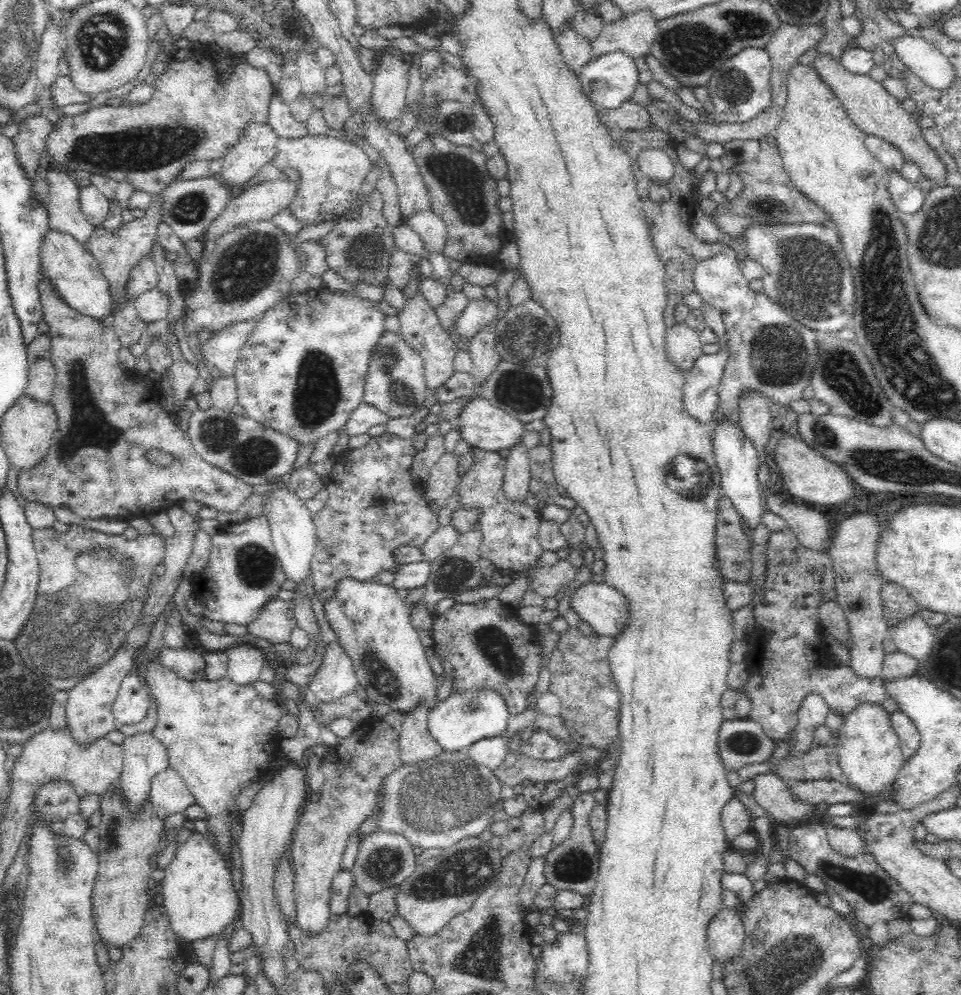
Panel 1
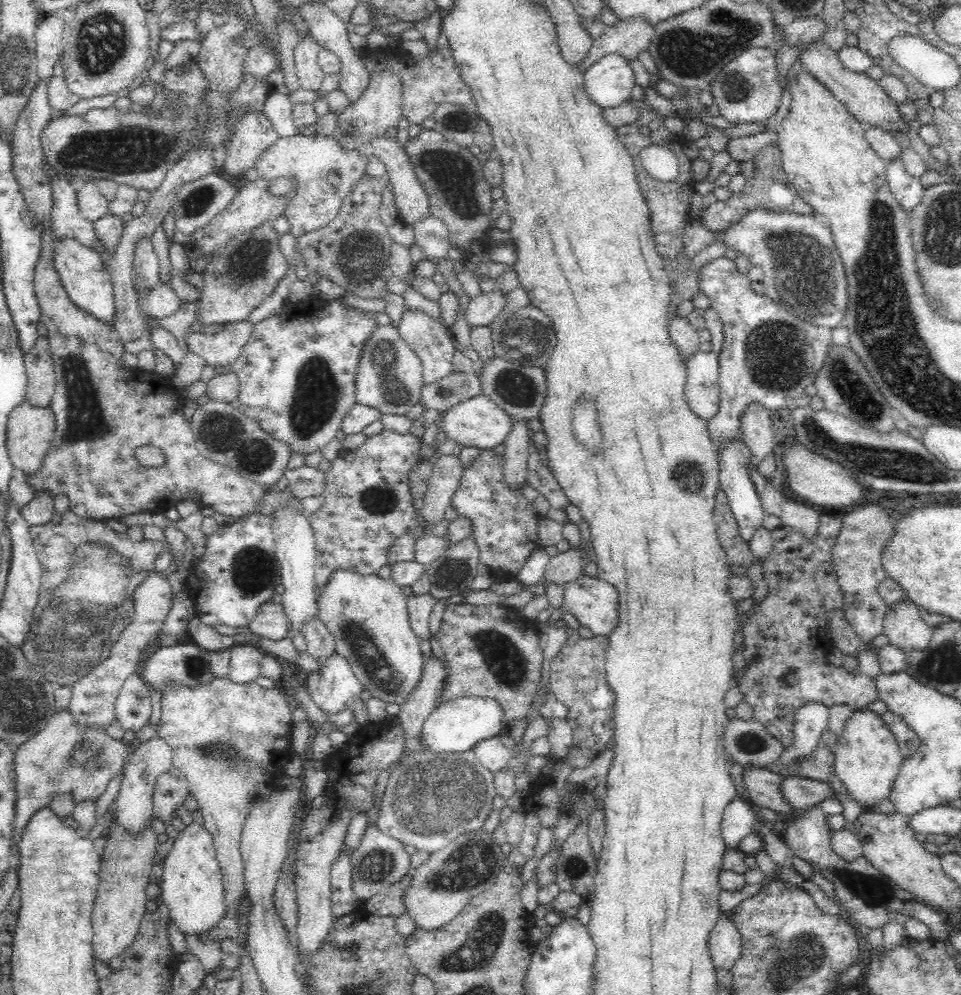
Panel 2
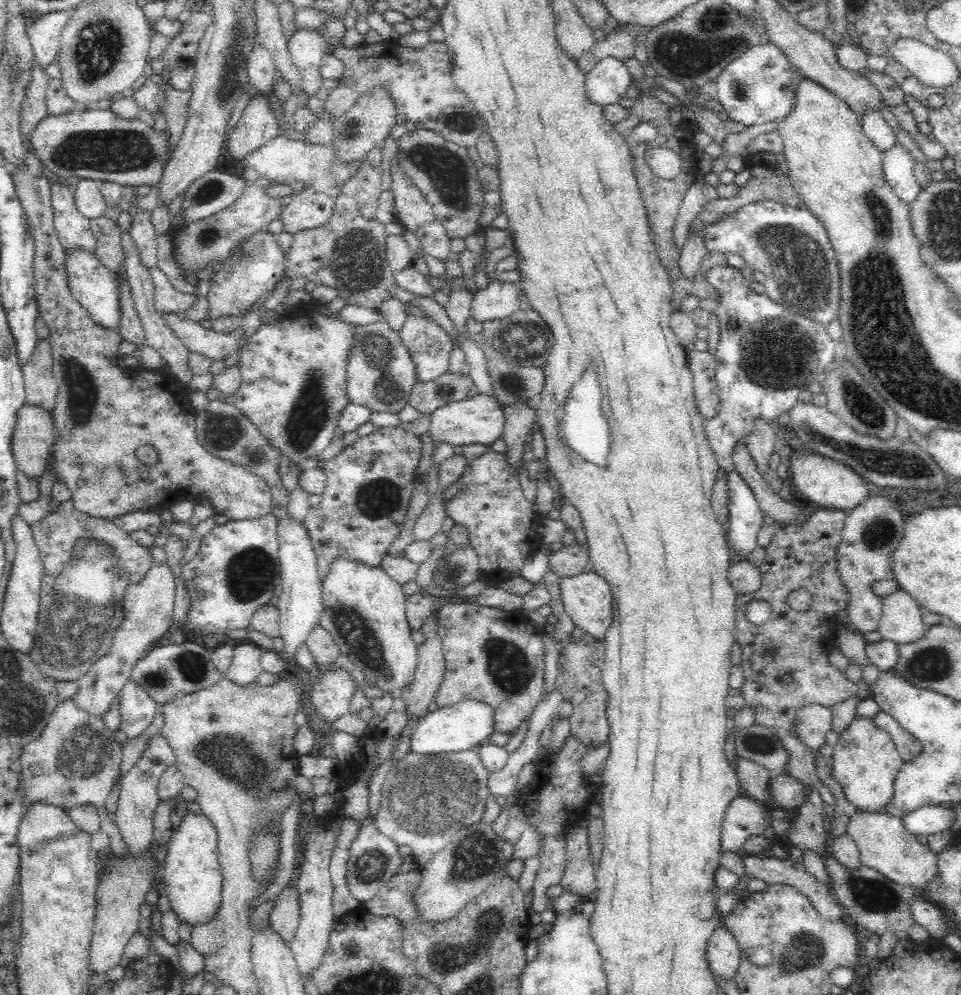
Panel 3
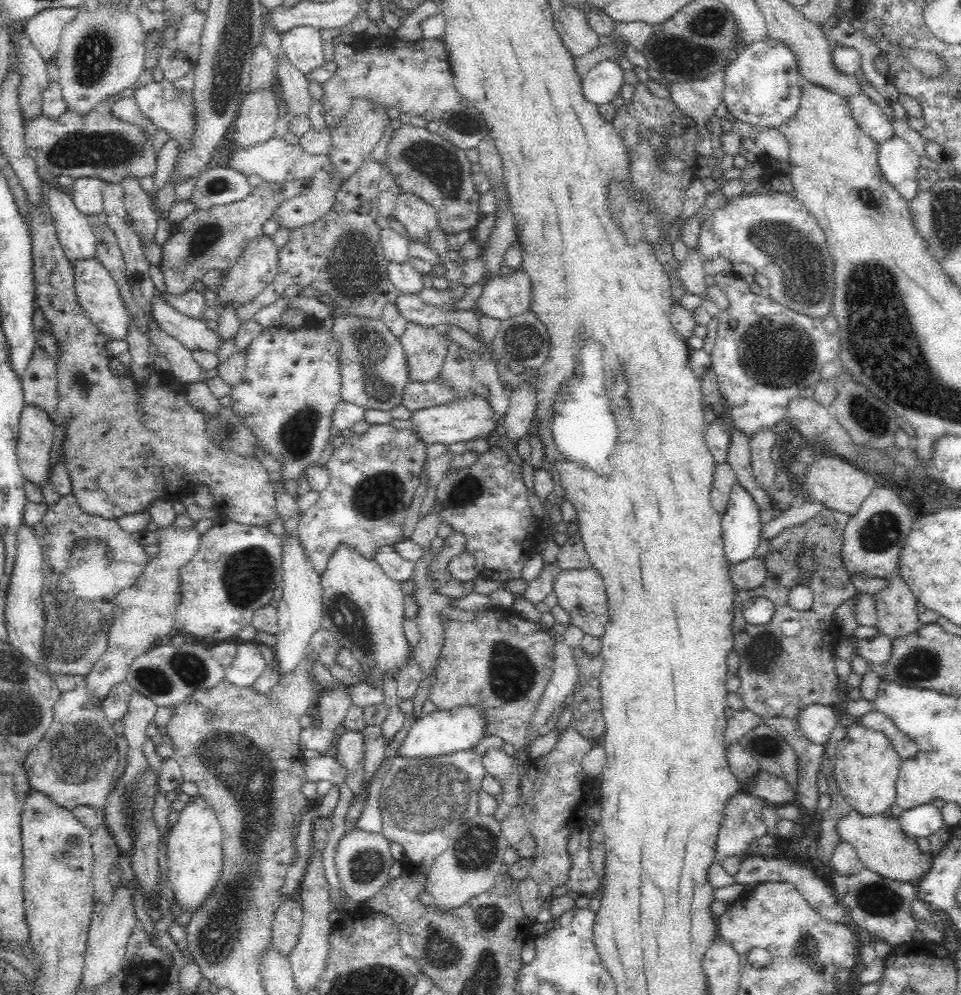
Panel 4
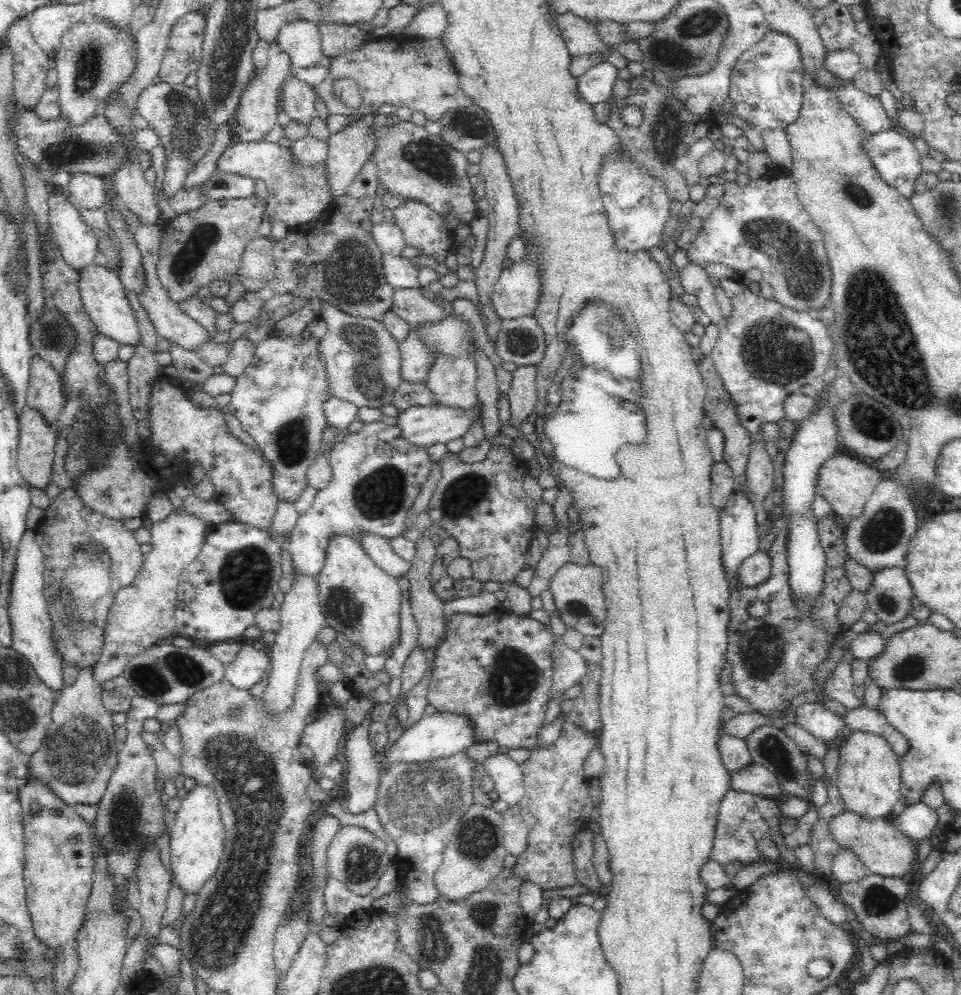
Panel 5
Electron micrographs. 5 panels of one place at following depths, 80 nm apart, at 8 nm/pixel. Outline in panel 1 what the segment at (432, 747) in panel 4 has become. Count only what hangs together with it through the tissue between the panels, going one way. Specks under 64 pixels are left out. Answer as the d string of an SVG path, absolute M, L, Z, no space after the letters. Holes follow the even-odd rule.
M494 690L451 692L444 702L430 710L427 726L430 736L442 750L462 751L478 740L501 735L506 731L510 715L506 702Z

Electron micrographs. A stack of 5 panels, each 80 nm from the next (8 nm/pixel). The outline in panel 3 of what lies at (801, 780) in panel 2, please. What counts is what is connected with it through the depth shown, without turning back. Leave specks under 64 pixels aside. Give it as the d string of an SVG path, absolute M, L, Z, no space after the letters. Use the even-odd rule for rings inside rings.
M774 774L768 782L769 800L784 808L799 808L807 799L807 789L789 774Z

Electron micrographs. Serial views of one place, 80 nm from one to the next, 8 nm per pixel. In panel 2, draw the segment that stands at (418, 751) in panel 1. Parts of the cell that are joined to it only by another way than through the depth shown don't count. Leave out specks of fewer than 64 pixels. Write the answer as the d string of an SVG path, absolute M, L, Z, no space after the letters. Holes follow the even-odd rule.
M432 654L432 658L423 660L420 682L409 695L408 700L400 704L399 718L405 733L405 747L411 752L422 748L421 729L429 714L438 706L437 697L446 683L447 670L443 662Z

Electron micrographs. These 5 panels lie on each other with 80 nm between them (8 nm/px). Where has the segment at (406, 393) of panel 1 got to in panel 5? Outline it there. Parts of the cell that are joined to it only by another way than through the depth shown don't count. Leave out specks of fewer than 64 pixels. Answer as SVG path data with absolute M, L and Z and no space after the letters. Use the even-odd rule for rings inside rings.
M322 303L321 318L327 323L328 332L318 342L318 355L326 367L328 387L332 396L352 403L357 407L368 406L379 408L392 402L392 396L396 392L396 386L403 380L400 379L400 351L399 344L387 332L382 323L372 319L349 316L335 306Z

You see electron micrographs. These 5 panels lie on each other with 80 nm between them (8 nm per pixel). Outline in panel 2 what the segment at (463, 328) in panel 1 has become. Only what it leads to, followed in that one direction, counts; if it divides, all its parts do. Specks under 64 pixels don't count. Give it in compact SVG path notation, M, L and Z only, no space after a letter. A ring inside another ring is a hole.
M496 286L492 291L480 292L469 302L466 321L470 327L490 325L507 307L507 294Z

